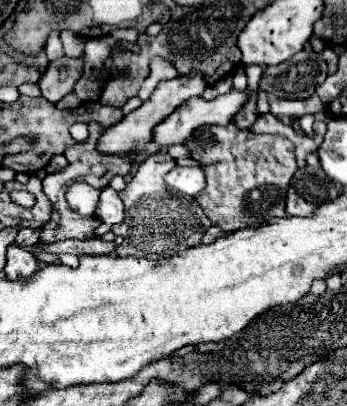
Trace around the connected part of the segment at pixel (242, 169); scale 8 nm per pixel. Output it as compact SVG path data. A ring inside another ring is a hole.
M233 122L227 126L203 126L187 138L185 148L191 152L207 178L207 186L195 198L213 226L223 232L255 228L271 218L283 218L285 192L297 172L293 144L281 136L251 136L249 130L239 130Z

